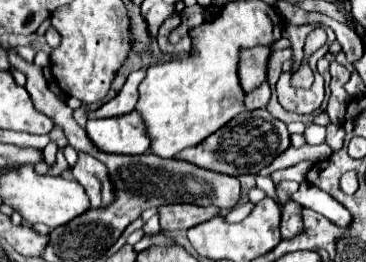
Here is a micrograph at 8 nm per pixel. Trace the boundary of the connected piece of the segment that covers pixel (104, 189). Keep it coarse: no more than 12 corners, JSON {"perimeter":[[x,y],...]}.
{"perimeter":[[80,151],[72,173],[92,207],[114,199],[108,171]]}

